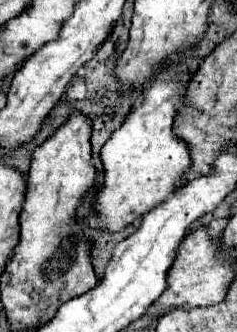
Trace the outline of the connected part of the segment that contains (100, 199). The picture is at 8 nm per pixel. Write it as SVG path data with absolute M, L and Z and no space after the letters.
M183 61L171 65L169 71L163 71L143 93L141 105L129 113L125 123L113 131L111 139L101 149L105 181L95 195L93 213L85 219L89 227L117 233L163 203L177 189L179 177L183 177L191 165L189 147L173 135L177 103L185 95L187 87L183 71Z

